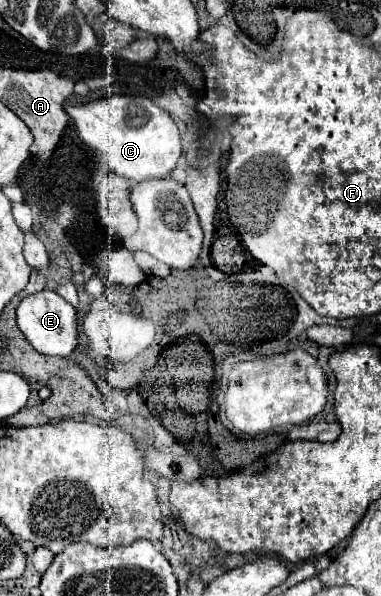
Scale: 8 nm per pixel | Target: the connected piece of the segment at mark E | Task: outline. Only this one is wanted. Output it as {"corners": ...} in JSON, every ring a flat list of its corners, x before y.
{"corners":[[42,290,26,296,16,312,16,320,26,340,46,356,70,356,76,348,76,310,54,290]]}

